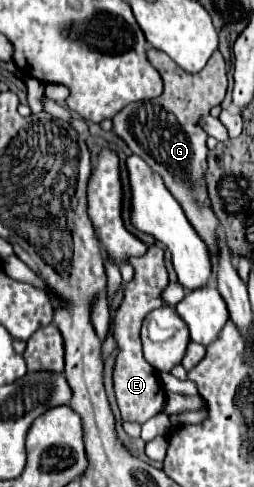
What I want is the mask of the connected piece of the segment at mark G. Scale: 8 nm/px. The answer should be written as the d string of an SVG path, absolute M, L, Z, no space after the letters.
M154 47L146 49L148 61L158 69L164 81L164 93L150 101L138 101L126 105L112 119L112 133L120 137L128 149L142 157L158 175L162 175L168 191L182 205L190 225L202 237L208 247L210 261L214 265L214 253L218 253L218 241L214 241L214 233L220 231L220 223L212 209L208 209L208 189L204 181L206 173L206 133L198 125L198 119L214 105L220 105L226 95L226 63L220 51L214 51L210 61L200 73L186 73L178 69L166 53L156 51Z

